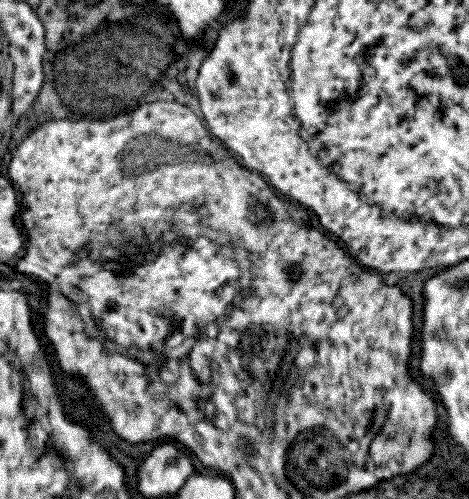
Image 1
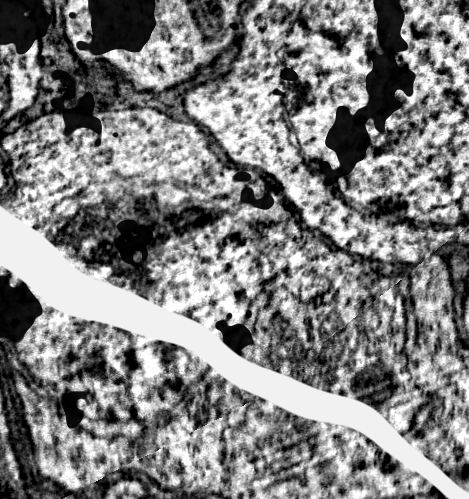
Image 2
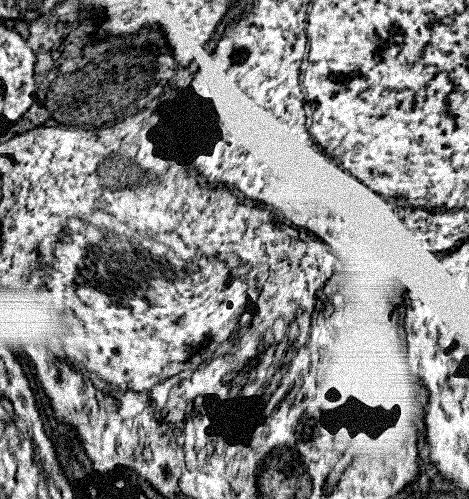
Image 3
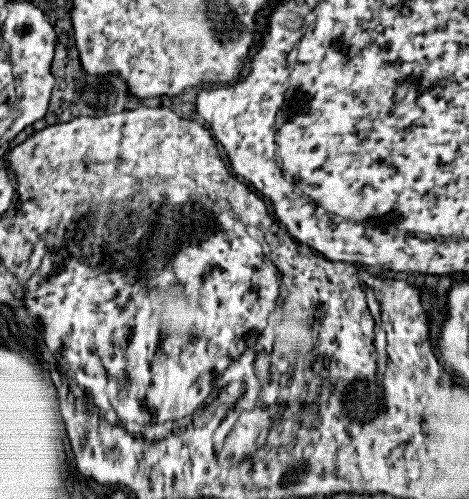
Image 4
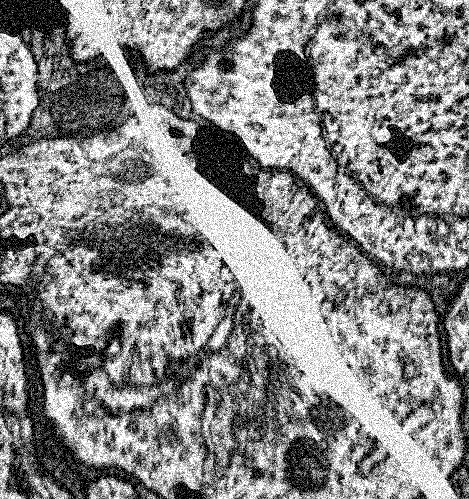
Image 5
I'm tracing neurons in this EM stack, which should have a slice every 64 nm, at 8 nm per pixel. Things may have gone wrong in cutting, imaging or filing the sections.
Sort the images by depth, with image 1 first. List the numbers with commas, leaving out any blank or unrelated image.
1, 3, 5, 2, 4

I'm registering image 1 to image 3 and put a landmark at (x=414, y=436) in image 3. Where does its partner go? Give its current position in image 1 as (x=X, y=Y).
(x=444, y=414)

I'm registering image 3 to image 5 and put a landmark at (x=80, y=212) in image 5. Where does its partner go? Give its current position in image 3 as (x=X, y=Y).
(x=68, y=209)

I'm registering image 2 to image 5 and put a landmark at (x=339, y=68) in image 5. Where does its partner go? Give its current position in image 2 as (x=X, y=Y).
(x=309, y=63)

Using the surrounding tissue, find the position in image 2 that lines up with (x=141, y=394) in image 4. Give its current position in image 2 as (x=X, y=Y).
(x=110, y=407)

